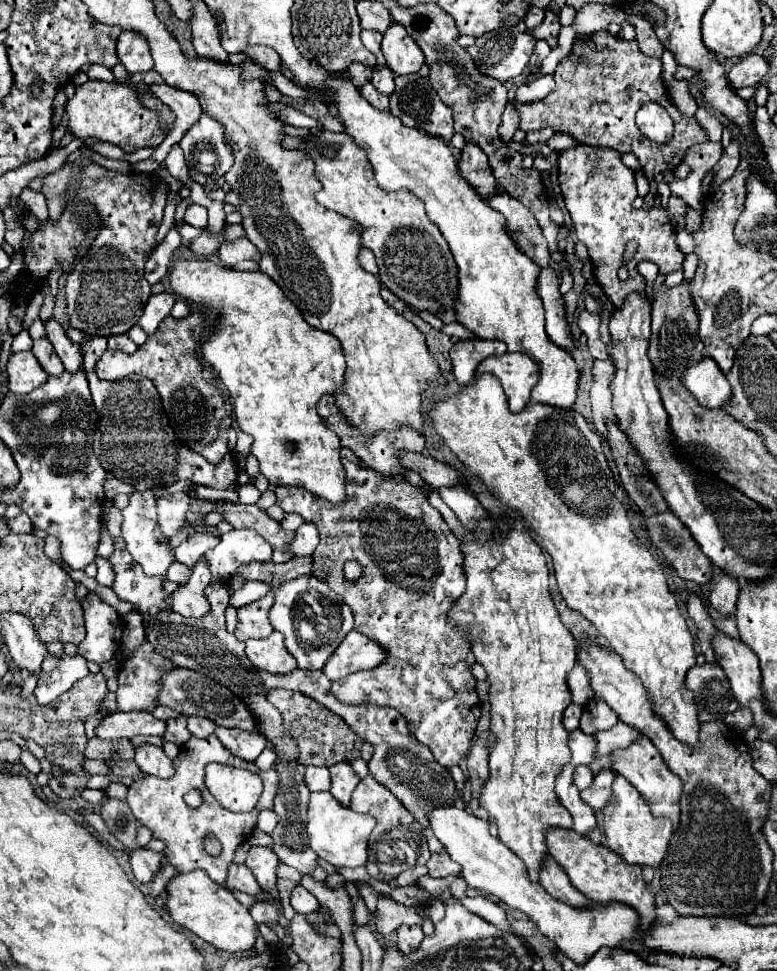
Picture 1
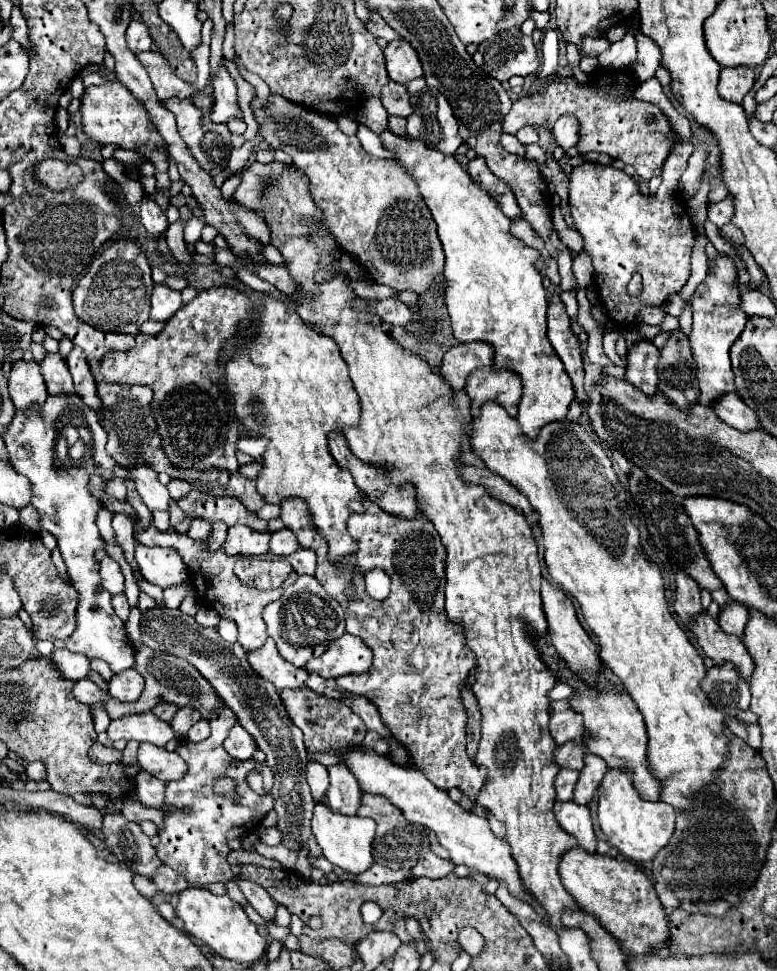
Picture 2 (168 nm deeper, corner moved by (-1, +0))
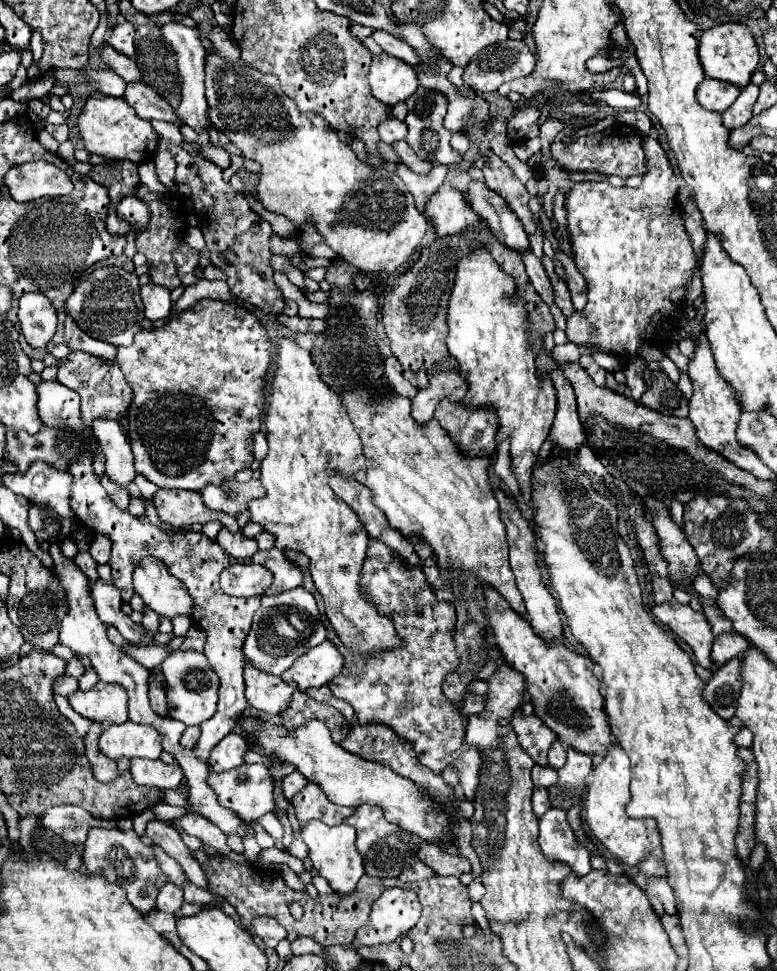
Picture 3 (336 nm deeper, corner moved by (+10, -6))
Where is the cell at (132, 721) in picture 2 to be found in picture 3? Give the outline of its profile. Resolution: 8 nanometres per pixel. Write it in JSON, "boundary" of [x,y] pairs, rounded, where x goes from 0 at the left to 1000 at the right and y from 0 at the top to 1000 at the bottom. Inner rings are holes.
{"boundary":[[[165,742],[160,746],[142,746],[131,754],[129,772],[144,783],[152,783],[157,779],[201,783],[208,774],[208,760],[206,754],[196,748],[172,746]]]}

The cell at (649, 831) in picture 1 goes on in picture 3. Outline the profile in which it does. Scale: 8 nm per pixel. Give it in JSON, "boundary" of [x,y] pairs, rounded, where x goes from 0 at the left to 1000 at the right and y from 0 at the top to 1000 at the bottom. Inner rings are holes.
{"boundary":[[[790,768],[785,777],[762,793],[754,820],[754,849],[772,869],[777,869],[801,890],[819,892],[829,880],[849,871],[849,855],[842,842],[819,844],[806,838],[806,828],[811,826],[811,783],[798,768]]]}

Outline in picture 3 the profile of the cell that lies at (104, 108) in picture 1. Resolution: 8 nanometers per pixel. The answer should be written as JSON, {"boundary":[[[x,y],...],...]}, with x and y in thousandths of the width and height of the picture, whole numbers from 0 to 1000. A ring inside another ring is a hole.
{"boundary":[[[121,95],[118,99],[113,99],[100,119],[100,134],[108,144],[108,152],[116,159],[129,159],[136,163],[149,163],[149,165],[167,165],[175,169],[196,165],[206,144],[196,128],[190,124],[180,124],[180,119],[170,113],[170,109],[160,105],[160,101],[134,99],[129,95]]]}

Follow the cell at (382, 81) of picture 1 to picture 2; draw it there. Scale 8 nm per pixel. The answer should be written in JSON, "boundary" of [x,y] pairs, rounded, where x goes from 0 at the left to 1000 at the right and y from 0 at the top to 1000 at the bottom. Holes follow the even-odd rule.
{"boundary":[[[501,84],[498,91],[493,91],[493,101],[490,101],[495,113],[501,119],[514,119],[514,122],[526,122],[532,117],[529,105],[526,105],[526,95],[521,89]]]}

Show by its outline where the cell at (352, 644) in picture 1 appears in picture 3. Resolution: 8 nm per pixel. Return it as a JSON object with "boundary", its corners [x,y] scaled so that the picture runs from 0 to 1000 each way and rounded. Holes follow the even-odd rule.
{"boundary":[[[425,659],[414,661],[412,665],[404,665],[394,674],[389,674],[366,694],[363,698],[368,702],[381,702],[386,711],[396,709],[412,709],[422,704],[438,690],[443,688],[443,676],[435,671],[432,663]]]}

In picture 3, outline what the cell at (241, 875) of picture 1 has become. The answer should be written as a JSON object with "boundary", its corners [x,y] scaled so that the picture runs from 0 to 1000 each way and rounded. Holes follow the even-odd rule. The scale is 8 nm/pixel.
{"boundary":[[[324,945],[324,958],[345,976],[355,976],[355,972],[368,966],[368,958],[353,945]]]}

